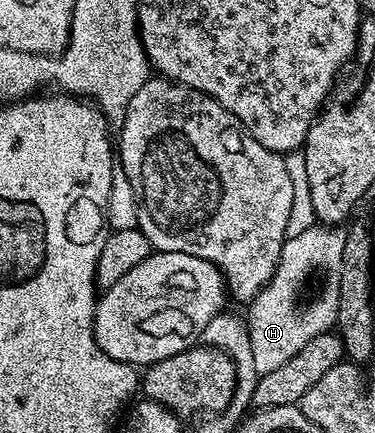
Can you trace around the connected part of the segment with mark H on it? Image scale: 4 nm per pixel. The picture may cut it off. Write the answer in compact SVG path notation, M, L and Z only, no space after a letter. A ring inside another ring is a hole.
M316 223L311 228L302 232L302 234L284 240L281 255L278 256L277 267L274 269L274 275L271 276L269 284L254 297L247 307L249 315L246 314L245 321L250 331L250 346L253 350L253 363L256 374L264 375L269 372L275 372L275 370L287 363L289 359L300 353L315 337L330 332L338 324L340 275L338 270L335 269L341 265L346 239L348 239L348 226L346 224L328 226ZM327 267L331 267L333 270L331 270L331 273L325 279L319 299L309 302L305 309L305 314L301 317L297 311L297 301L307 277L311 271Z

